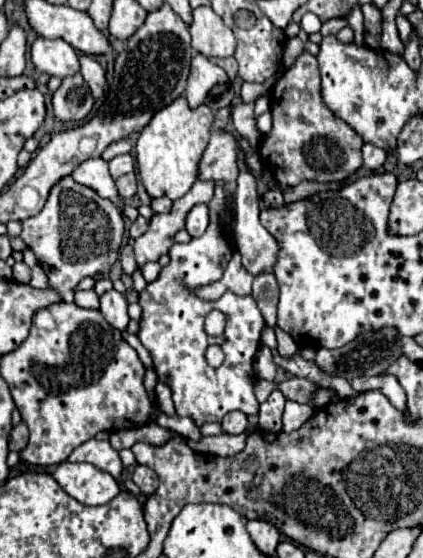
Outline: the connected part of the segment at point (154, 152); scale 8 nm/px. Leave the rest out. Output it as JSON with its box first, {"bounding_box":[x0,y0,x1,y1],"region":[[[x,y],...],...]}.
{"bounding_box":[135,97,213,199],"region":[[[177,97],[171,105],[159,109],[151,121],[139,133],[135,153],[137,153],[137,169],[141,181],[151,197],[167,195],[169,199],[183,197],[191,185],[195,183],[199,157],[209,143],[209,131],[213,125],[213,111],[207,105],[199,105],[191,109],[185,97]]]}

